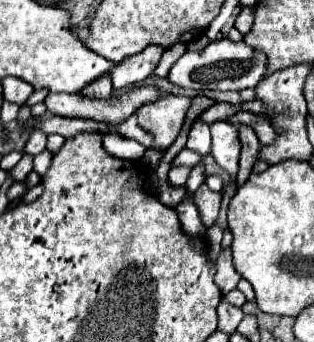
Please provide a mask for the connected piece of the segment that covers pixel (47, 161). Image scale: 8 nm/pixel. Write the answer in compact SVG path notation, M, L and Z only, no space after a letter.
M43 151L43 153L39 153L37 157L35 157L35 171L39 173L39 175L43 175L47 169L49 169L49 165L51 165L51 151Z

